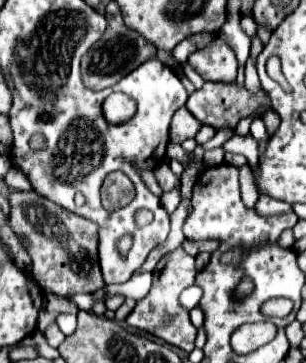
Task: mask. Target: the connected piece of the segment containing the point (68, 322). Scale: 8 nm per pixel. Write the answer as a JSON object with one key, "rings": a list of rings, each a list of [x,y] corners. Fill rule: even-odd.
{"rings":[[[59,313],[57,315],[57,325],[65,335],[71,335],[75,331],[75,313]]]}

